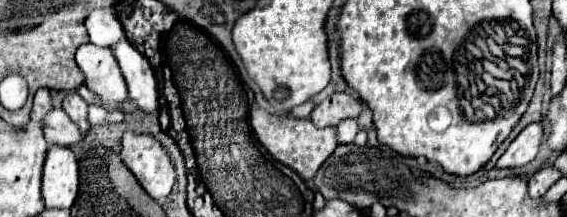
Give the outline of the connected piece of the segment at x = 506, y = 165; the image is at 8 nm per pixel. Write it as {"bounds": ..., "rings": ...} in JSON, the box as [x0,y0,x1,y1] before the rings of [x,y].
{"bounds":[495,123,543,169],"rings":[[[531,123],[527,125],[507,147],[507,151],[499,157],[495,169],[517,169],[527,165],[529,161],[535,159],[539,145],[543,137],[543,127],[541,123]]]}

